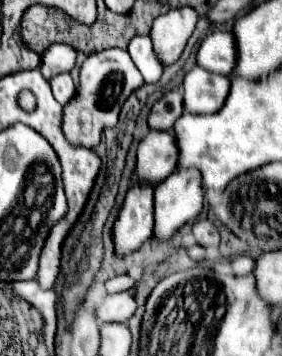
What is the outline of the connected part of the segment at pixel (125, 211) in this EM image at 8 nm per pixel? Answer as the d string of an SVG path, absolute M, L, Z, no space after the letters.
M131 186L123 206L119 208L117 220L113 222L111 238L115 254L125 258L137 252L143 242L153 234L153 188L149 186Z

